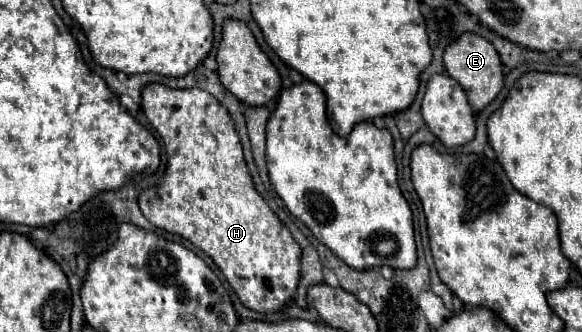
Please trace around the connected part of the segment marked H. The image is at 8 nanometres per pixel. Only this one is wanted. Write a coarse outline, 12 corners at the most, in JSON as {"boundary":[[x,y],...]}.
{"boundary":[[143,90],[168,157],[145,218],[281,312],[301,246],[257,194],[227,108]]}

